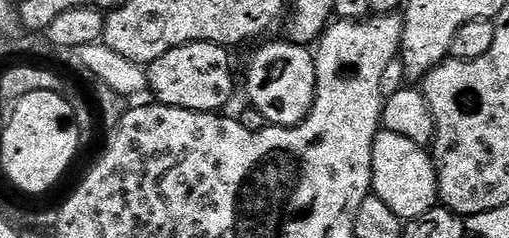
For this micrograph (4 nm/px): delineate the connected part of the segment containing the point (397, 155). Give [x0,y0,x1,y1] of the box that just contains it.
[371,130,439,222]

